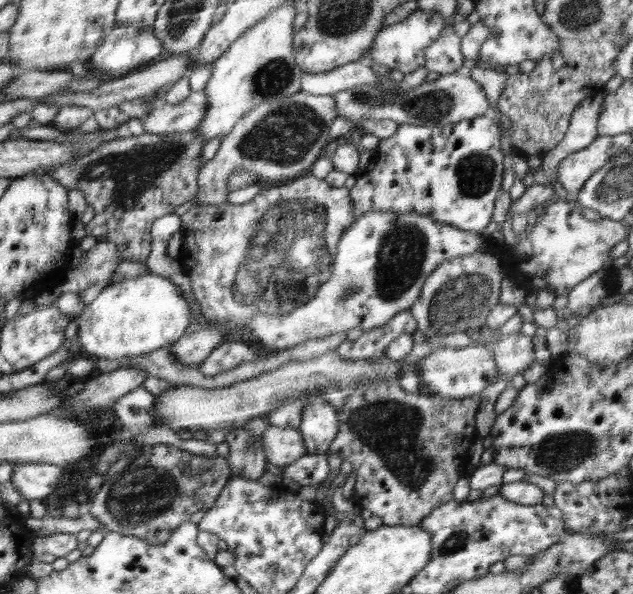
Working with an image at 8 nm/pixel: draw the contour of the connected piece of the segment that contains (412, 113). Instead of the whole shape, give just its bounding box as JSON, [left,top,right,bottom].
[334,58,491,129]

